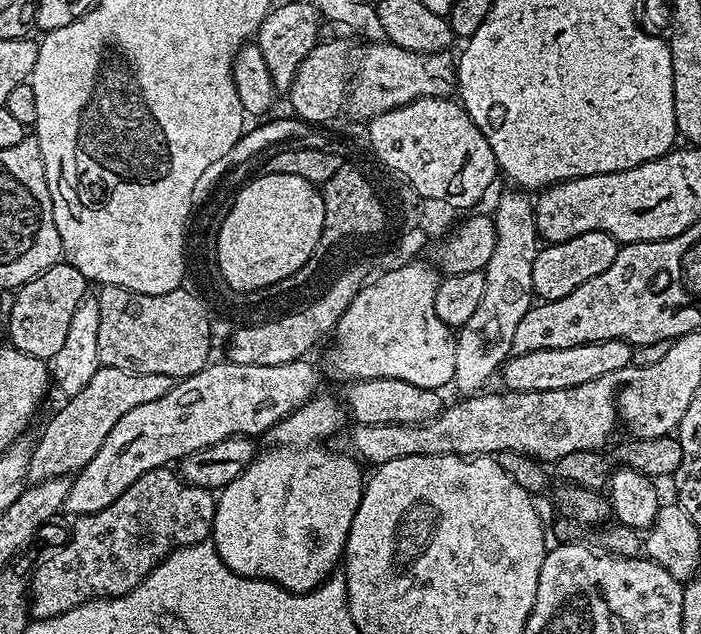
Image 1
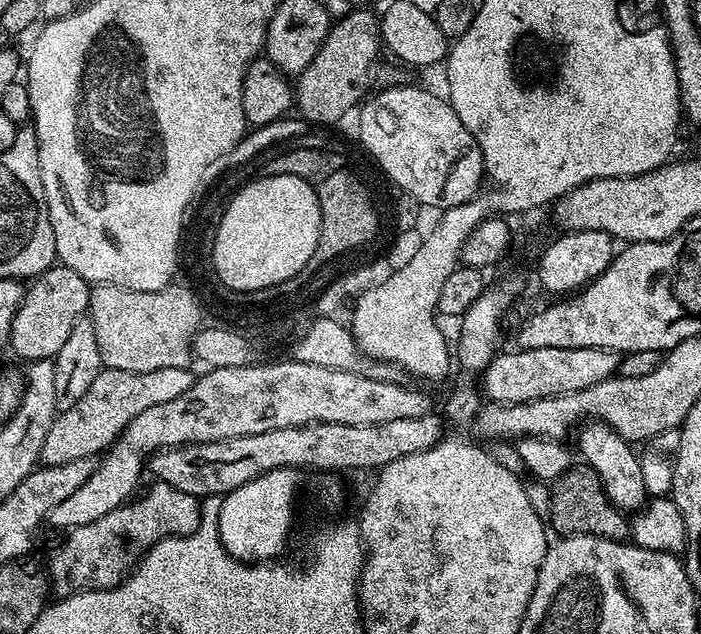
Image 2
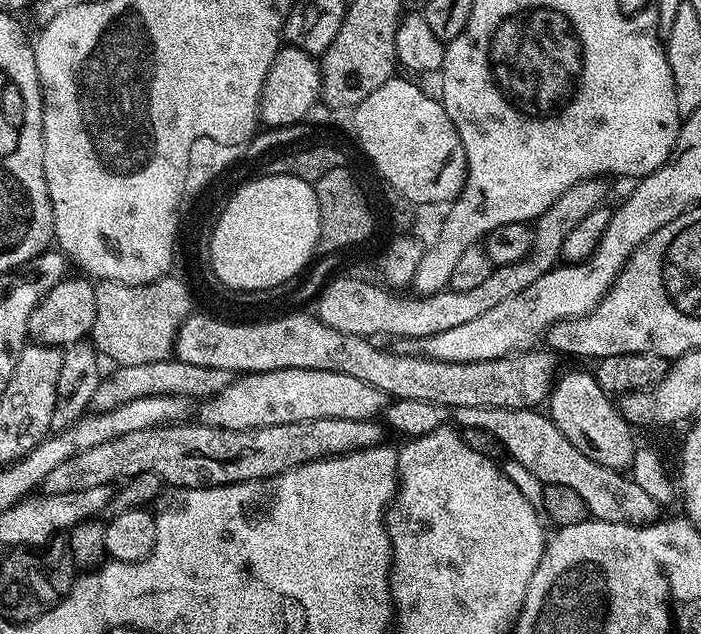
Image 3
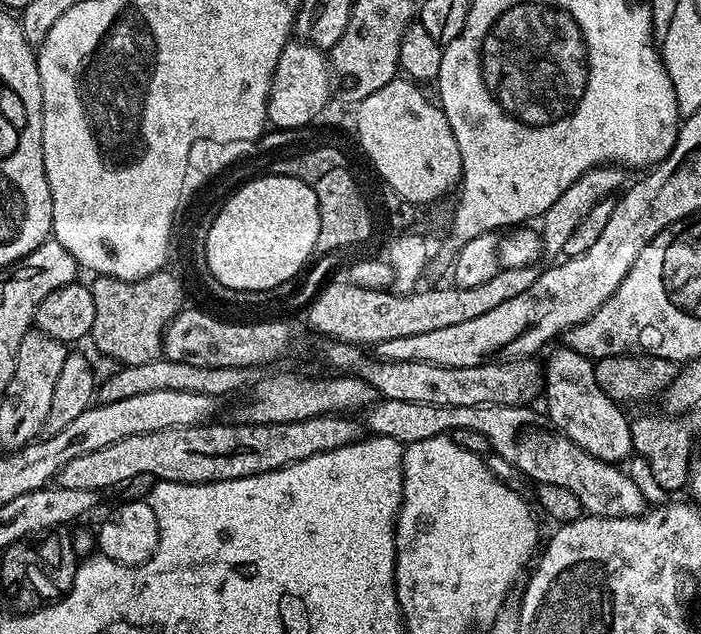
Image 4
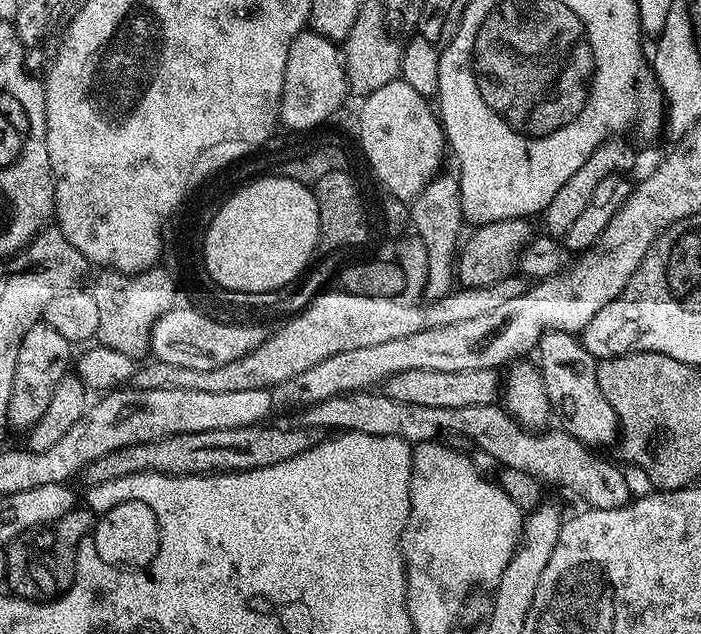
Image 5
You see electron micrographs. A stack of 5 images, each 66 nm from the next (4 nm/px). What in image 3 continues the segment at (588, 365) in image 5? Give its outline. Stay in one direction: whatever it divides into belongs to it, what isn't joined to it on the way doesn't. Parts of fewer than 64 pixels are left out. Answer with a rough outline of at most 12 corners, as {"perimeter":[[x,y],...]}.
{"perimeter":[[561,375],[550,419],[590,462],[631,469],[638,447],[595,375]]}

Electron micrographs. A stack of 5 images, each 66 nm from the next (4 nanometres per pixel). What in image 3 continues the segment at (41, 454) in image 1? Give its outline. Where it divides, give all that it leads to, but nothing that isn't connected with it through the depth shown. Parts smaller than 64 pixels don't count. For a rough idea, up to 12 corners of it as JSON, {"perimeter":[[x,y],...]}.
{"perimeter":[[178,358],[120,366],[91,407],[114,411],[152,396],[207,398],[229,373]]}

